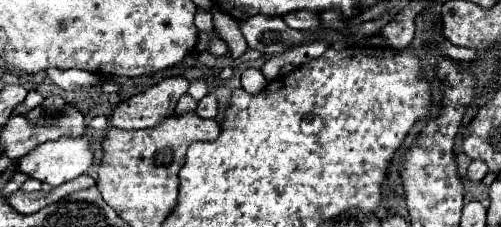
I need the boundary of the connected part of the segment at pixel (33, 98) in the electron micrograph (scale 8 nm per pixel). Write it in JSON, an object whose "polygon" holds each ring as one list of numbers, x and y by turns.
{"polygon":[[36,90,28,92,28,98,26,98,18,108,16,108,16,114,18,114,18,116,26,116,32,108,36,108,38,104,42,104,42,100,44,100,44,98,42,98]]}

